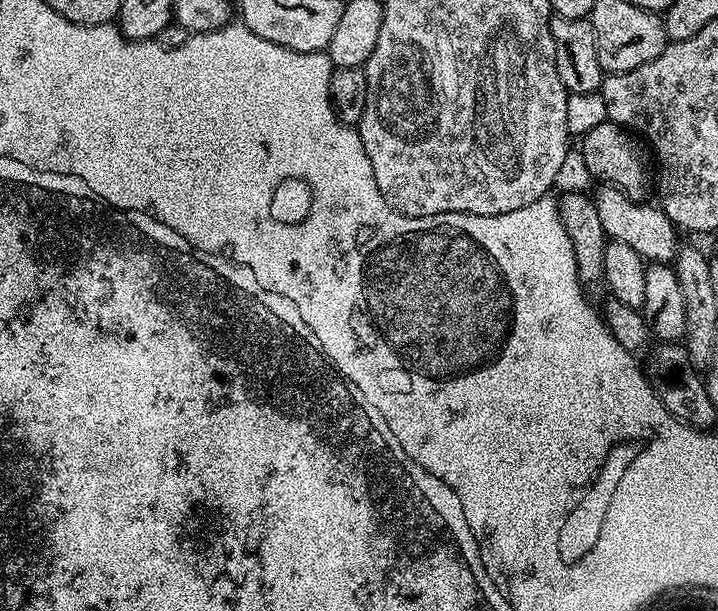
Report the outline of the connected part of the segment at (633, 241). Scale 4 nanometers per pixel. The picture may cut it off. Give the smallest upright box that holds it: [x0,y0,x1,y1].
[594,186,678,264]

